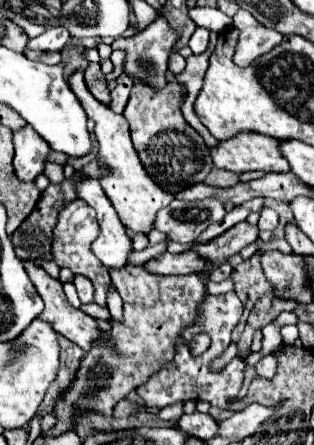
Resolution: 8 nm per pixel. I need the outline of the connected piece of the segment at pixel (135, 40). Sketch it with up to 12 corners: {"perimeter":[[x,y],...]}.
{"perimeter":[[160,16],[144,32],[116,38],[126,72],[148,86],[168,82],[180,34]]}

